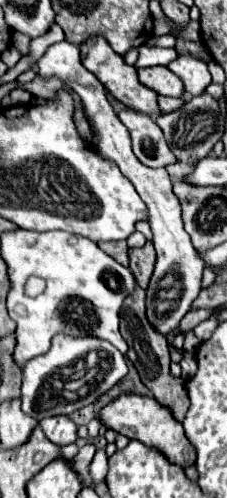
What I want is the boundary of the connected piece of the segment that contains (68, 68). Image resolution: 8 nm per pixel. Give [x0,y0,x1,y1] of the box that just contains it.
[37,41,205,335]

